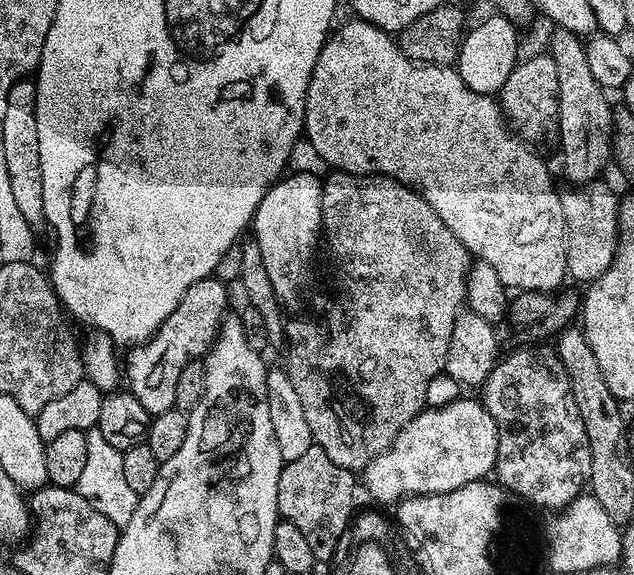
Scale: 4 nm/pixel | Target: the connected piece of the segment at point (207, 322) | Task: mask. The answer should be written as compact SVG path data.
M214 276L188 286L176 310L168 314L153 336L143 344L133 345L129 349L130 357L124 360L124 380L130 383L127 384L128 391L140 401L144 410L148 410L150 417L164 414L164 410L174 407L176 378L180 378L180 370L184 370L184 366L188 366L191 360L202 360L214 345L218 327L228 312L226 290L227 285Z

